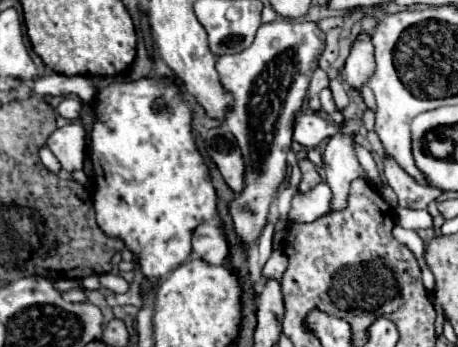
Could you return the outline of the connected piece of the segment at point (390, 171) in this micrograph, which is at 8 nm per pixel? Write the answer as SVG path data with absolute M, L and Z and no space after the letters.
M389 154L383 156L383 172L387 184L397 192L399 206L403 208L427 208L427 204L441 194L437 188L415 182L415 178L411 178Z

